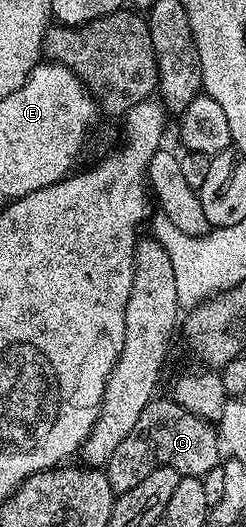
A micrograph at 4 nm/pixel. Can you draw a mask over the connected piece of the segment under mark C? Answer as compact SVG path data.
M155 398L144 406L144 414L140 414L136 426L132 426L128 438L112 450L112 458L106 460L104 471L114 493L121 494L144 482L157 468L176 470L179 477L207 476L219 467L218 450L220 452L219 429L211 421L184 410L184 406L172 398Z

